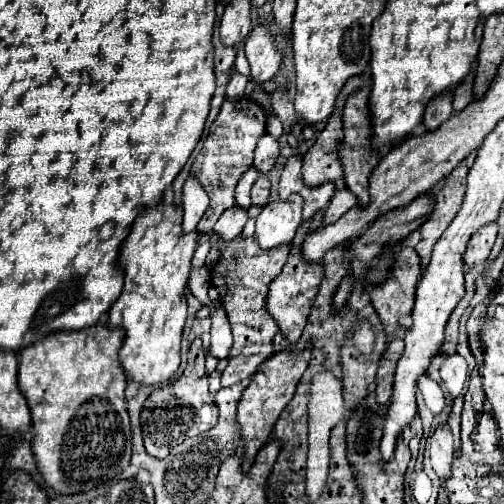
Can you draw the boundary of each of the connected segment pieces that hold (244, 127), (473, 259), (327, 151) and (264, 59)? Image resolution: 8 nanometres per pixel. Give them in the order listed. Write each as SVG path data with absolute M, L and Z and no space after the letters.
M225 98L223 100L219 114L209 128L209 136L191 166L191 174L195 174L201 180L203 188L211 200L205 216L201 218L199 226L197 226L197 232L201 236L211 234L213 226L215 226L217 218L223 214L223 210L235 206L235 184L241 178L241 174L253 164L255 144L265 132L267 132L267 116L259 102L255 102L251 98L241 98L241 100Z
M487 224L483 226L483 230L479 230L471 240L469 240L469 246L465 250L465 266L467 268L475 268L475 266L481 266L487 262L489 258L489 252L491 252L491 246L495 242L495 236L497 236L497 224Z
M355 76L351 78L337 102L335 102L335 112L331 114L331 118L327 120L325 128L321 130L319 138L315 140L315 144L307 150L307 154L303 156L303 182L305 186L321 186L325 182L335 182L341 178L341 164L337 160L337 150L339 150L339 142L343 140L343 122L341 122L341 112L345 106L347 96L357 90L361 86L361 78Z
M257 26L249 34L245 42L245 56L251 64L251 78L255 82L271 80L283 58L273 42L273 36L263 26Z

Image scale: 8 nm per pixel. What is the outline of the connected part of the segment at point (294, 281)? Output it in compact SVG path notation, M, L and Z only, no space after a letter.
M323 212L315 214L315 218L311 218L309 222L303 222L291 242L291 254L287 258L287 264L283 266L281 274L271 282L269 290L267 290L267 312L275 318L281 334L285 336L285 340L295 346L301 332L303 332L303 326L307 322L307 316L309 316L309 310L313 306L313 300L317 296L317 288L321 283L321 278L323 278L323 266L321 264L307 264L301 260L301 242L305 238L305 234L309 230L315 230L317 224L321 224L323 220Z

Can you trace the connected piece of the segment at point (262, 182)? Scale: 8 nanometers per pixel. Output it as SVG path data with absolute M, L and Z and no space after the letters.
M261 176L255 184L253 184L253 188L251 188L251 202L253 202L253 206L265 206L267 204L267 198L269 198L269 180L267 180L267 176Z

